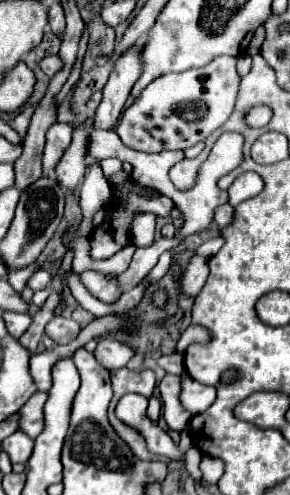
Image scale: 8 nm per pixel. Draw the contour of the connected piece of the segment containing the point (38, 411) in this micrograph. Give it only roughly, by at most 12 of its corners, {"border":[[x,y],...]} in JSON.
{"border":[[37,391],[19,411],[21,431],[35,439],[43,431],[48,392]]}

